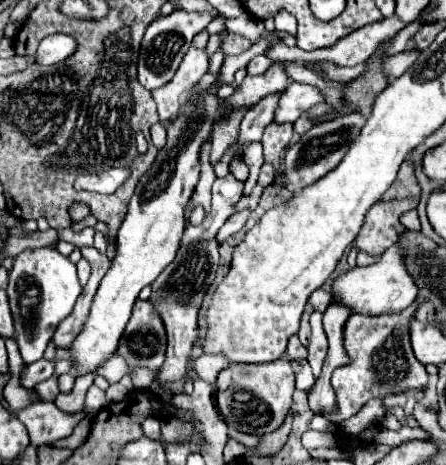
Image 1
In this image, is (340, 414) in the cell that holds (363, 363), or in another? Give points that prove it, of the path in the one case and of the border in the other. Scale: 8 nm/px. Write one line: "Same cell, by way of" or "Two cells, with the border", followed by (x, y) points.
Same cell, by way of (347, 387)

